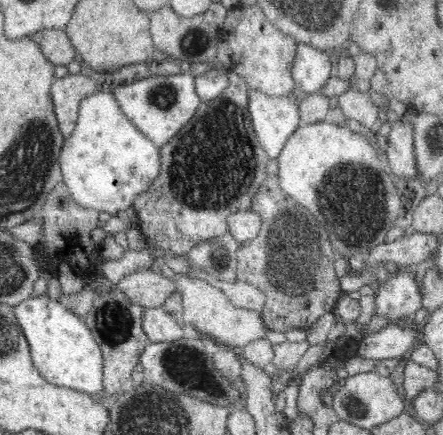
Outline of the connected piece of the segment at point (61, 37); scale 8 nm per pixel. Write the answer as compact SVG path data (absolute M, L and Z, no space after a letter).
M43 29L31 37L39 45L44 57L55 66L67 65L76 56L76 50L65 30Z

